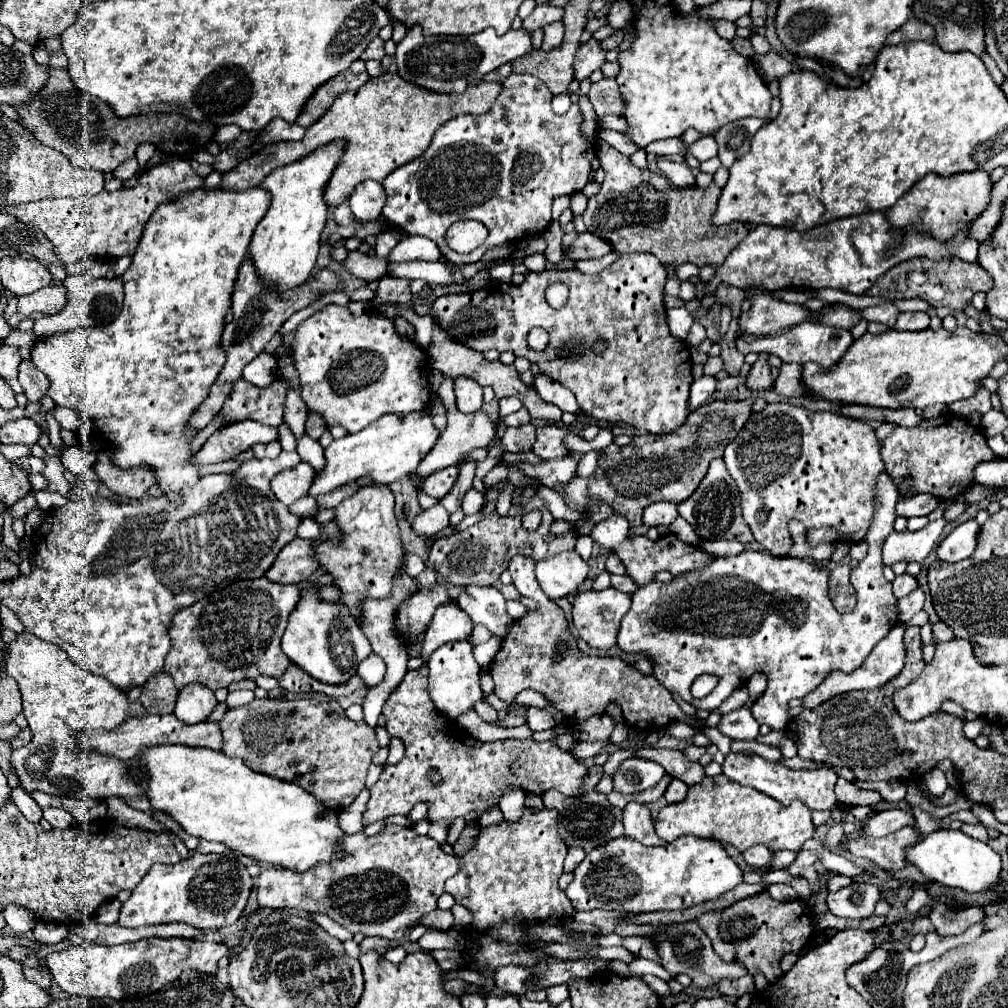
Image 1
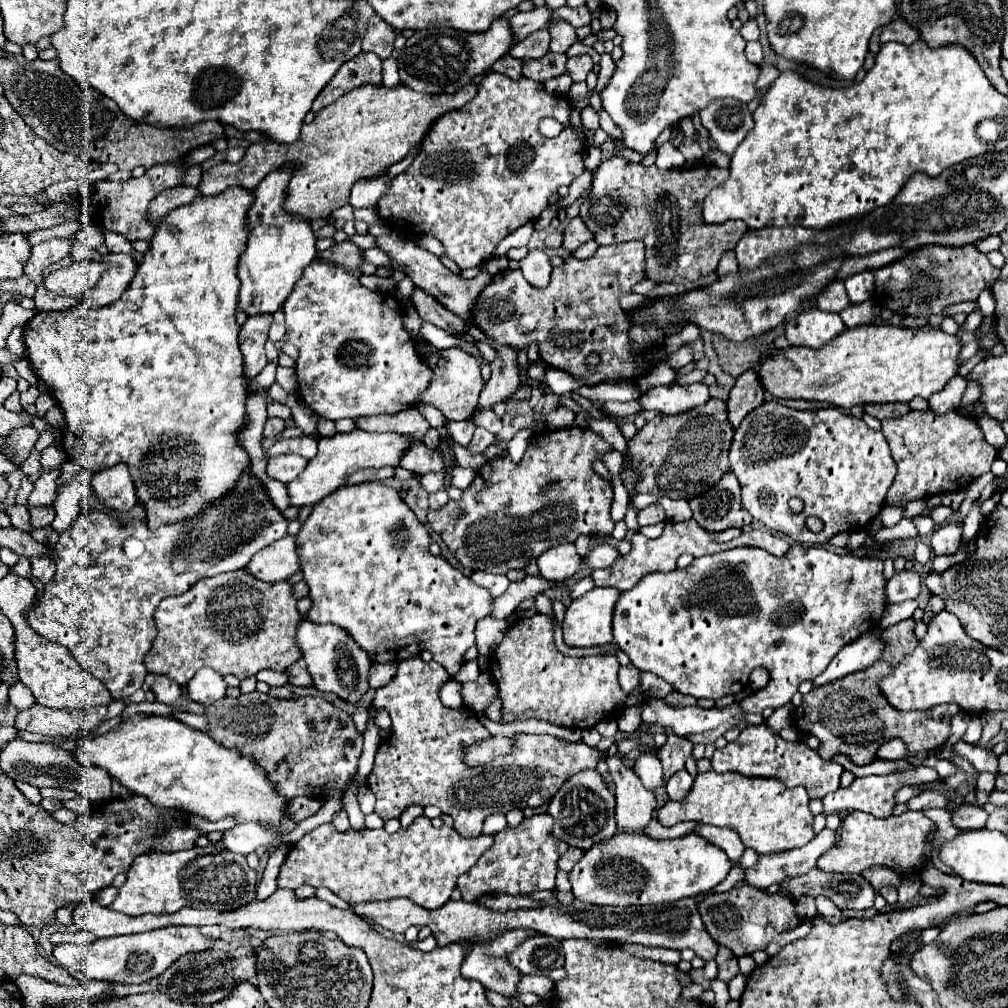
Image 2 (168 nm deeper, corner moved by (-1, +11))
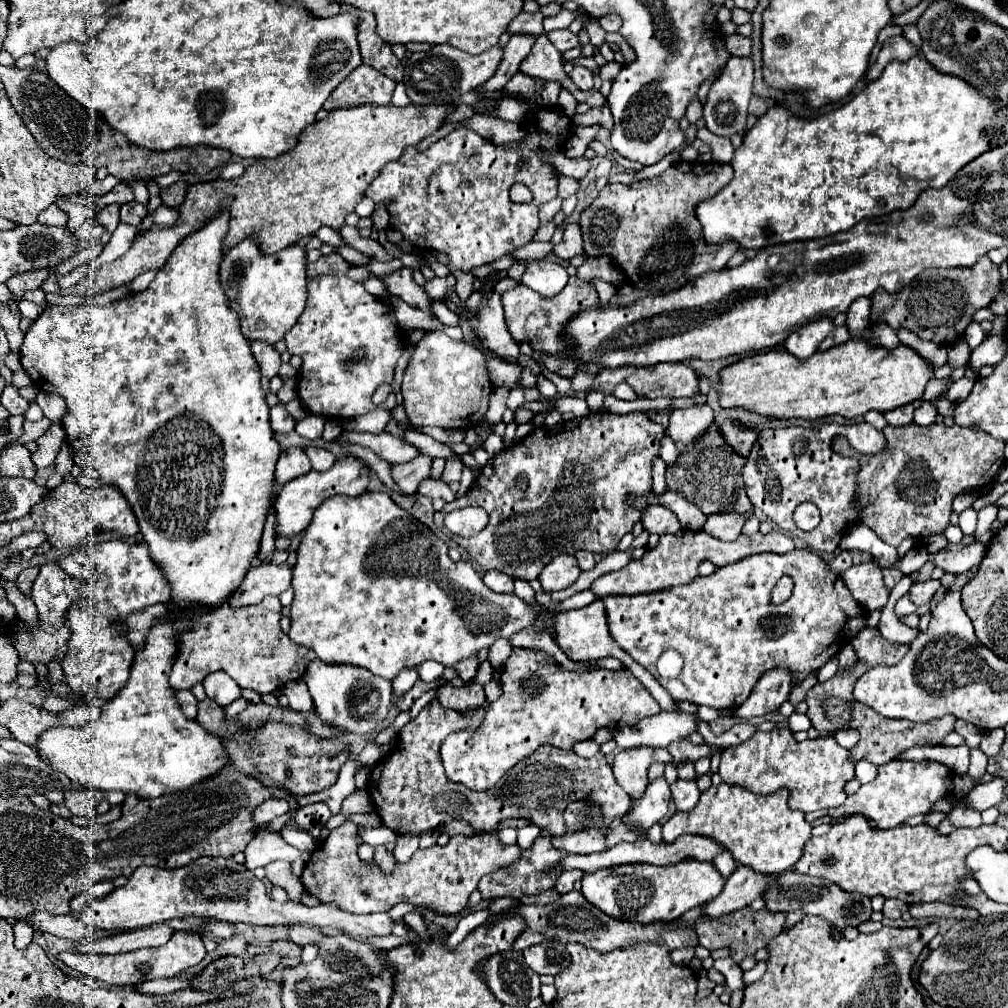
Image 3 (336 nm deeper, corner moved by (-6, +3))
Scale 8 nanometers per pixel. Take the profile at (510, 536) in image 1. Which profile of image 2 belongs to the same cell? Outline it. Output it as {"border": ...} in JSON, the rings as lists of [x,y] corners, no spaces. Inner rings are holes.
{"border":[[[564,427],[564,429],[546,429],[534,433],[528,449],[520,465],[514,465],[510,455],[496,457],[484,463],[478,471],[474,481],[462,491],[460,501],[448,501],[438,511],[428,511],[428,523],[434,531],[438,531],[444,543],[456,553],[458,561],[464,567],[480,569],[488,573],[508,573],[510,569],[524,569],[530,557],[540,557],[546,549],[560,543],[574,543],[580,535],[600,535],[610,537],[614,531],[614,521],[610,519],[610,505],[612,505],[612,483],[604,481],[600,475],[594,473],[592,463],[612,451],[614,447],[606,443],[598,433],[592,429],[582,427]],[[550,485],[546,493],[542,489]],[[462,513],[462,515],[460,515]]]}

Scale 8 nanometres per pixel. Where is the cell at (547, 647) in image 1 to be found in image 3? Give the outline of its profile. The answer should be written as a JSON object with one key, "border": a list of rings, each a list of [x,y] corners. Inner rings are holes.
{"border":[[[513,649],[501,669],[501,689],[503,695],[485,713],[477,731],[451,733],[441,745],[447,777],[475,791],[493,787],[505,771],[541,745],[571,749],[575,743],[591,739],[599,727],[619,729],[635,725],[659,711],[659,703],[629,669],[567,671],[541,649]]]}

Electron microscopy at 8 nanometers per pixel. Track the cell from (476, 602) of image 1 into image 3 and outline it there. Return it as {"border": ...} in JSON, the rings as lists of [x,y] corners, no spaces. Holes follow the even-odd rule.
{"border":[[[487,571],[483,575],[483,583],[495,593],[513,593],[513,579],[499,571]]]}

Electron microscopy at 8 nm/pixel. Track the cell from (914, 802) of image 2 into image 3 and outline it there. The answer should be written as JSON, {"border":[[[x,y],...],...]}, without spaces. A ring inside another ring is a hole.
{"border":[[[997,777],[993,779],[991,783],[985,783],[985,785],[975,785],[965,797],[963,797],[963,803],[969,807],[969,809],[975,809],[975,811],[985,811],[993,805],[997,805],[1001,801],[1001,795],[1003,795],[1003,785],[1005,785],[1005,779]]]}

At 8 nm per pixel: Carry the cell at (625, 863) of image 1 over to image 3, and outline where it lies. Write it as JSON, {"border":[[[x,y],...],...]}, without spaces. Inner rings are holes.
{"border":[[[687,859],[675,865],[637,863],[585,873],[581,879],[581,893],[591,905],[599,907],[611,917],[623,917],[639,923],[673,921],[685,911],[715,899],[721,893],[725,881],[727,879],[717,871],[717,867],[707,861]]]}

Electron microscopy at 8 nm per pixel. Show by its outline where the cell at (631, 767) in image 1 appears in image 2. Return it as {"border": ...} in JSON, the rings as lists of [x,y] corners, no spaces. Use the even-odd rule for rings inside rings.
{"border":[[[648,753],[640,755],[638,761],[636,761],[636,765],[634,765],[634,771],[638,773],[638,777],[642,779],[642,783],[644,783],[644,787],[648,791],[654,791],[654,789],[658,789],[658,787],[664,785],[662,765],[660,765],[660,761],[658,761],[656,755],[648,755]]]}

